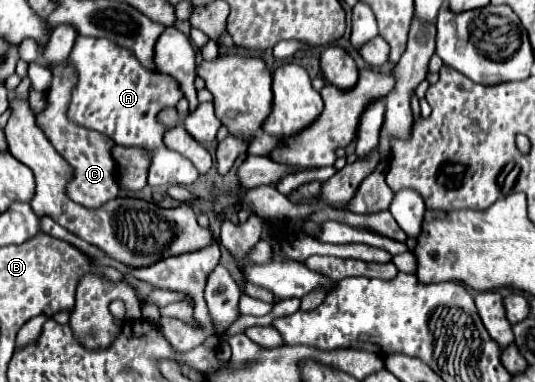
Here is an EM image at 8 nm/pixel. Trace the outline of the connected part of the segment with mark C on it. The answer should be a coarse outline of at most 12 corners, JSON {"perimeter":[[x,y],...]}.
{"perimeter":[[71,61],[51,65],[37,125],[71,165],[67,197],[87,209],[119,195],[115,141],[67,119]]}

